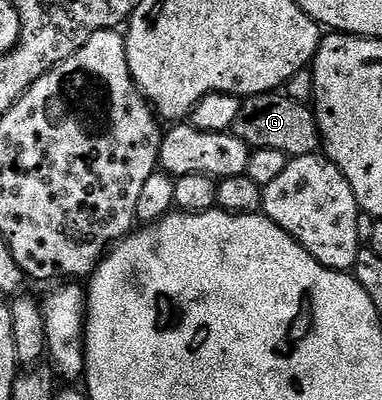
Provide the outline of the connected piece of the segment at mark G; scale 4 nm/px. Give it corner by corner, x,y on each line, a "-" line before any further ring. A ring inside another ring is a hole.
278,90
245,97
232,131
251,149
280,150
288,158
309,156
317,153
320,148
318,117
314,115
313,107
309,103
293,100

